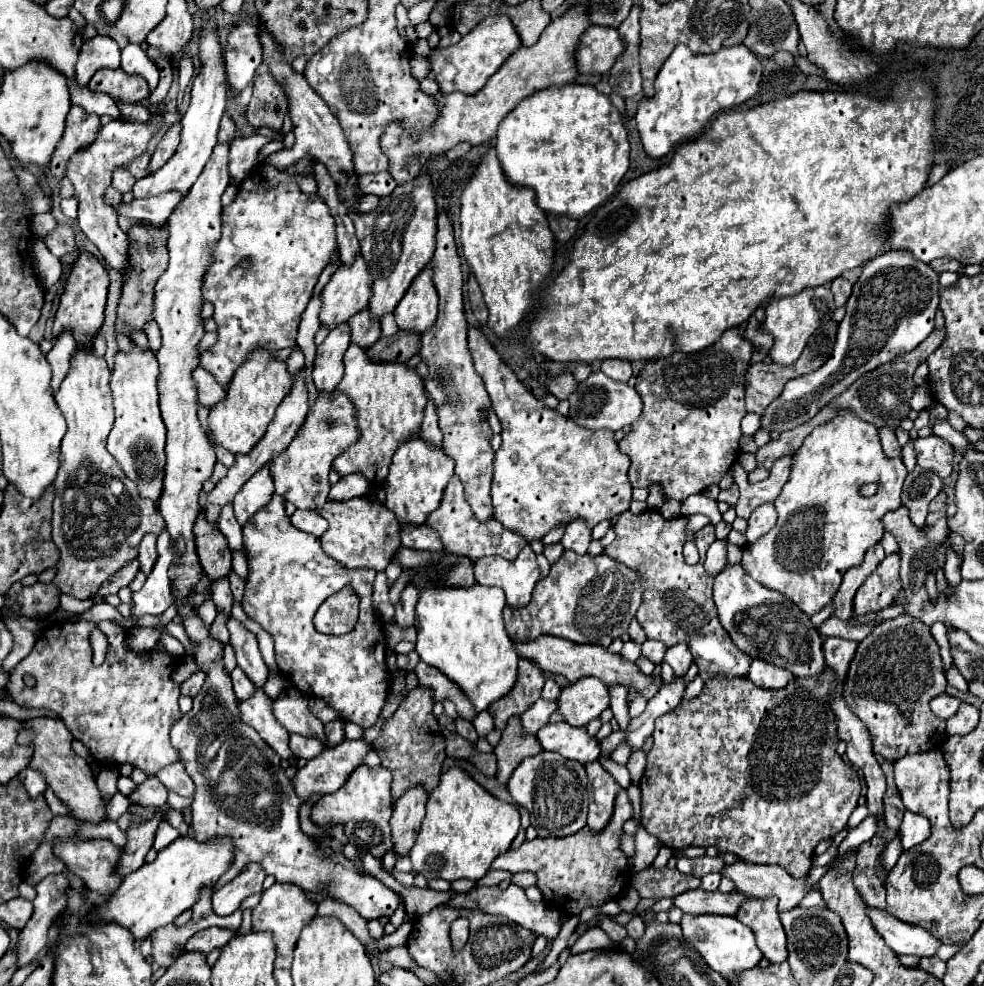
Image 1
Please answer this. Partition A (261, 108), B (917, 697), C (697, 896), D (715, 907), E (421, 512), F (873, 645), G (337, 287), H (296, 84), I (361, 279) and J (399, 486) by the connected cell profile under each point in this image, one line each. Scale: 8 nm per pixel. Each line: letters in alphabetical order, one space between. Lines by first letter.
A
B F
C D
E J
G I
H

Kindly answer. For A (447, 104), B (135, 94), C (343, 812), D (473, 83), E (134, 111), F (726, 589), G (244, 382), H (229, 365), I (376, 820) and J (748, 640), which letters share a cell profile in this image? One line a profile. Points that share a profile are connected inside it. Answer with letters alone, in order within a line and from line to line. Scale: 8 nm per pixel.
A
B
C I
D
E
F J
G
H

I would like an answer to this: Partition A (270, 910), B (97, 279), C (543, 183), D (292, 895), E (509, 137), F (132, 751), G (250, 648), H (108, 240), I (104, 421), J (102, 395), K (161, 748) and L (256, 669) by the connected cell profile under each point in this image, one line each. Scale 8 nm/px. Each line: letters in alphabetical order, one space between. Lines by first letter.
A D
B
C E
F K
G L
H
I J

